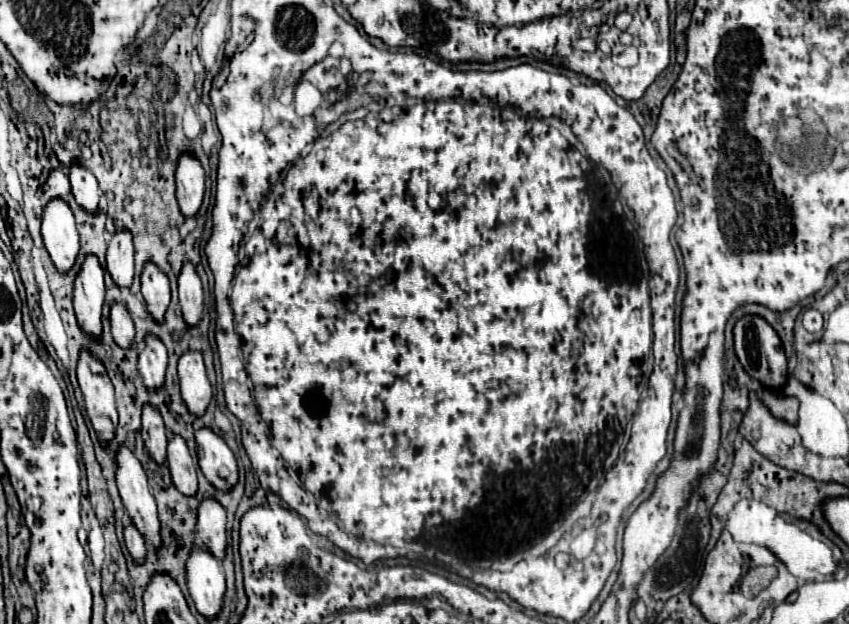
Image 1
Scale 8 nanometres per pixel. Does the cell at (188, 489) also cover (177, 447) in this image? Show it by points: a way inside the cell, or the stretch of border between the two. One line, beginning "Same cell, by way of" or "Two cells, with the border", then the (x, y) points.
Same cell, by way of (179, 469)

